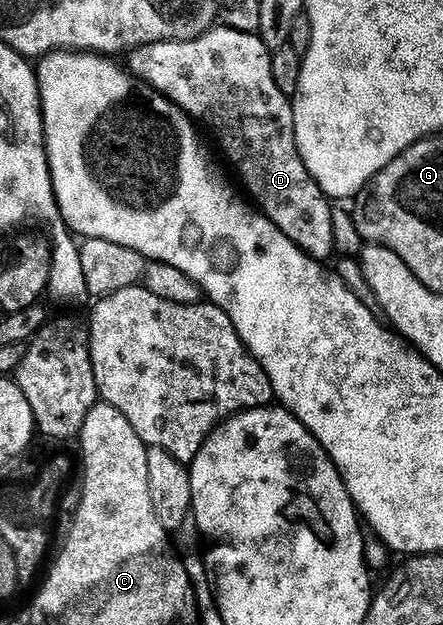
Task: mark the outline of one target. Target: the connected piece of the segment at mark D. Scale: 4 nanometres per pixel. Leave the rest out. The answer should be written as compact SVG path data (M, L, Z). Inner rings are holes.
M214 26L209 31L204 32L199 38L194 40L172 40L171 42L163 42L162 44L148 44L142 48L134 48L131 55L128 57L128 67L131 69L132 75L138 81L144 82L148 87L154 88L156 92L166 96L172 100L174 104L179 105L187 115L192 116L194 121L206 124L213 131L215 139L221 143L221 148L225 151L225 156L229 159L231 167L237 171L237 176L241 179L240 187L246 188L249 191L248 199L266 216L269 221L275 226L279 226L279 230L283 230L283 234L287 234L287 238L291 238L291 242L295 242L295 246L299 246L313 260L329 262L332 256L335 256L333 247L333 209L328 196L323 189L315 182L315 178L311 178L311 174L307 170L307 166L303 162L303 158L299 154L299 146L295 142L295 118L293 117L293 105L290 97L285 96L282 90L275 82L275 56L267 45L261 40L261 37L256 32L240 32L232 26Z

